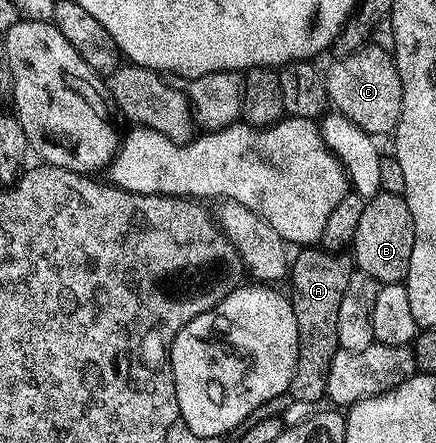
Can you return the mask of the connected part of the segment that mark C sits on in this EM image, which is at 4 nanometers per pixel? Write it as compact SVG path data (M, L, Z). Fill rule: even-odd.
M369 44L360 50L355 50L354 53L346 56L343 60L336 60L333 63L333 66L326 70L324 79L328 89L329 103L368 135L391 135L396 129L402 112L402 80L398 76L395 57L389 51L387 54L382 47Z

